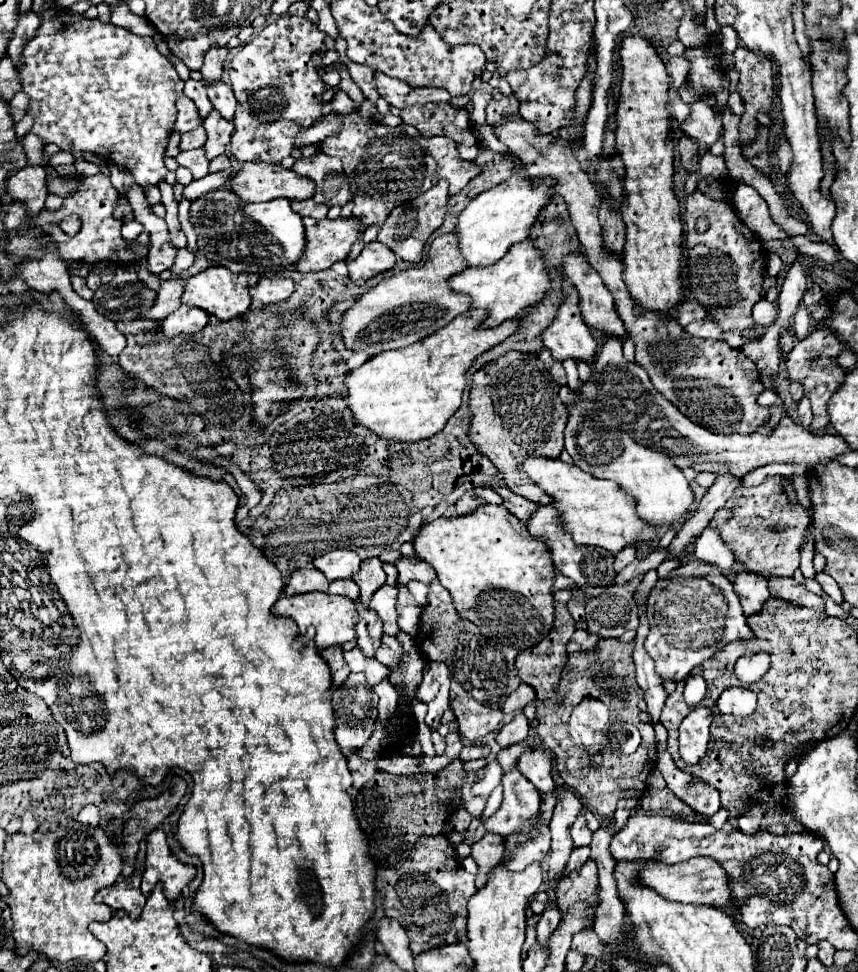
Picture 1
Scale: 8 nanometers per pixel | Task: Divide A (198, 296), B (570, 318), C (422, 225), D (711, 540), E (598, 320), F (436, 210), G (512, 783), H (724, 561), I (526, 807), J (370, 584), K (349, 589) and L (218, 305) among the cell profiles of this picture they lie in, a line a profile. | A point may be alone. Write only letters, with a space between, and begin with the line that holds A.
A L
B
C F
D H
E
G I
J
K

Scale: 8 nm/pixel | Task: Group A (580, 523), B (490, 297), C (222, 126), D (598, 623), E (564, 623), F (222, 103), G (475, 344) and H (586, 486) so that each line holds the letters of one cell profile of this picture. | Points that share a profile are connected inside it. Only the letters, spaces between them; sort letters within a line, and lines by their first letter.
A H
B
C
D
E
F
G

